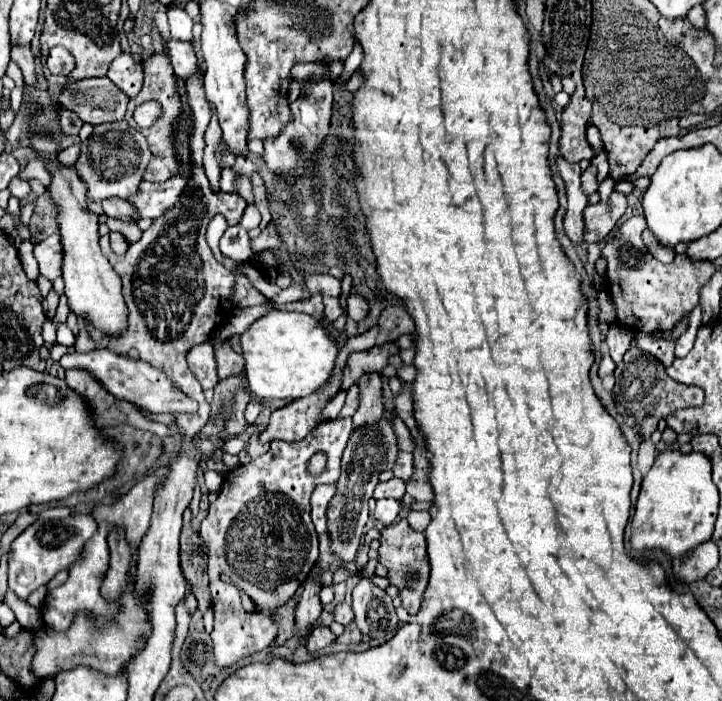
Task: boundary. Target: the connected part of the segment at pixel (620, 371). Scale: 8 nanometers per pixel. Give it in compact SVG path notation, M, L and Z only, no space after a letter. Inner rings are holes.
M631 346L627 350L627 354L623 356L621 364L617 364L615 380L617 382L613 388L613 398L619 406L625 408L627 418L633 418L637 434L643 440L649 440L651 434L657 430L659 420L667 418L671 412L703 404L703 390L701 388L671 380L665 372L665 366L655 356L643 352L637 346Z

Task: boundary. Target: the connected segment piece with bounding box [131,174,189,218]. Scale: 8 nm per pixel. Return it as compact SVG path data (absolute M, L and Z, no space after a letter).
M173 176L167 182L141 182L141 194L133 196L131 202L137 206L137 214L141 218L157 218L179 200L183 188L187 188L189 176Z

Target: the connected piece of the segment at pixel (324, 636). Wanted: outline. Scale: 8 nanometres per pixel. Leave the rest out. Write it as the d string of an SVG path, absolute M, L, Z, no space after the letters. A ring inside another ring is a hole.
M315 626L309 632L309 636L305 640L305 646L307 646L309 652L317 652L317 650L325 648L327 644L331 644L333 640L335 640L335 634L327 626Z

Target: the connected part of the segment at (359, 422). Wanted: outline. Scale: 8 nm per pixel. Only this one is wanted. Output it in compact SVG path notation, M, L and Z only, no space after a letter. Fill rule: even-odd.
M365 372L359 380L361 406L353 414L353 428L377 422L383 416L383 378L379 372Z

